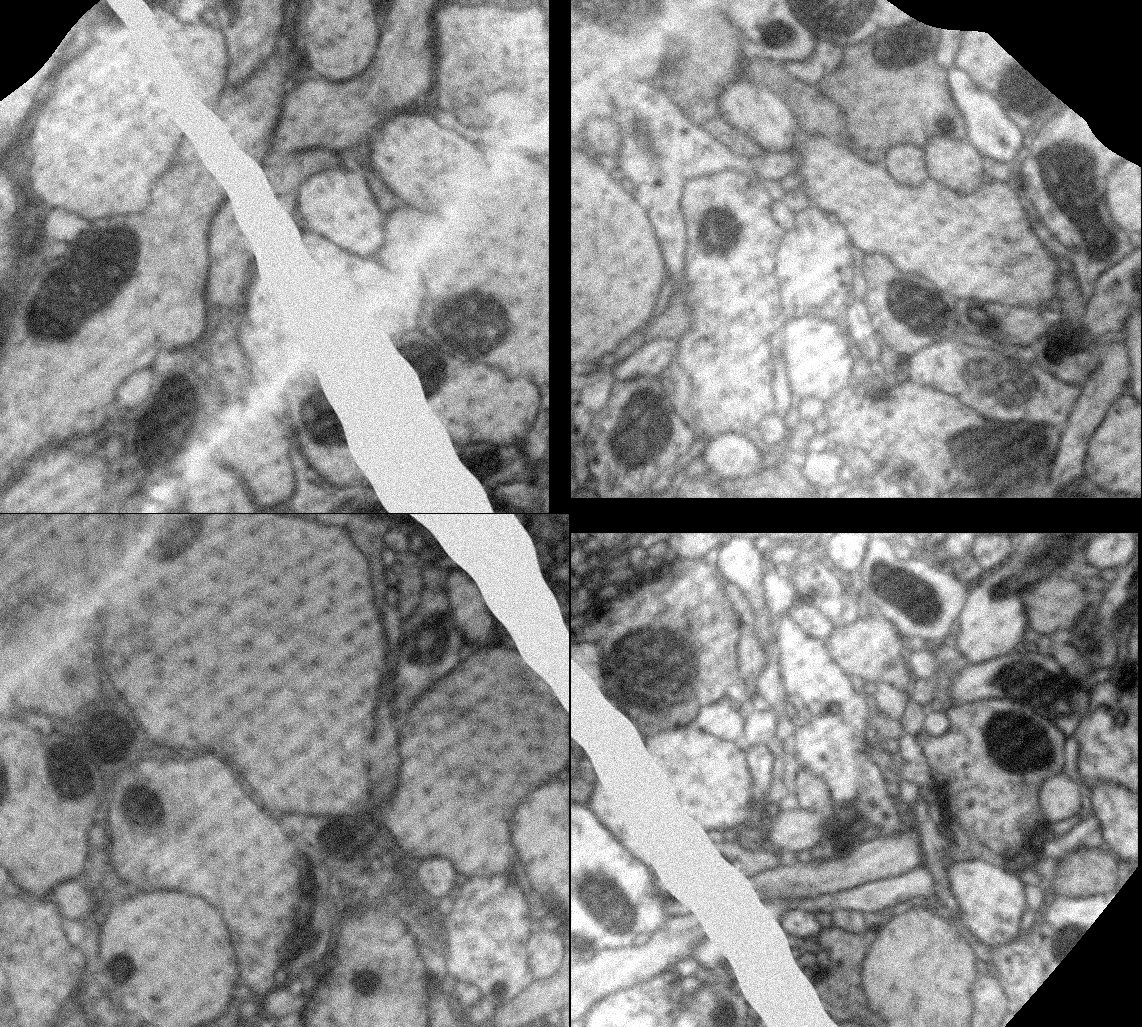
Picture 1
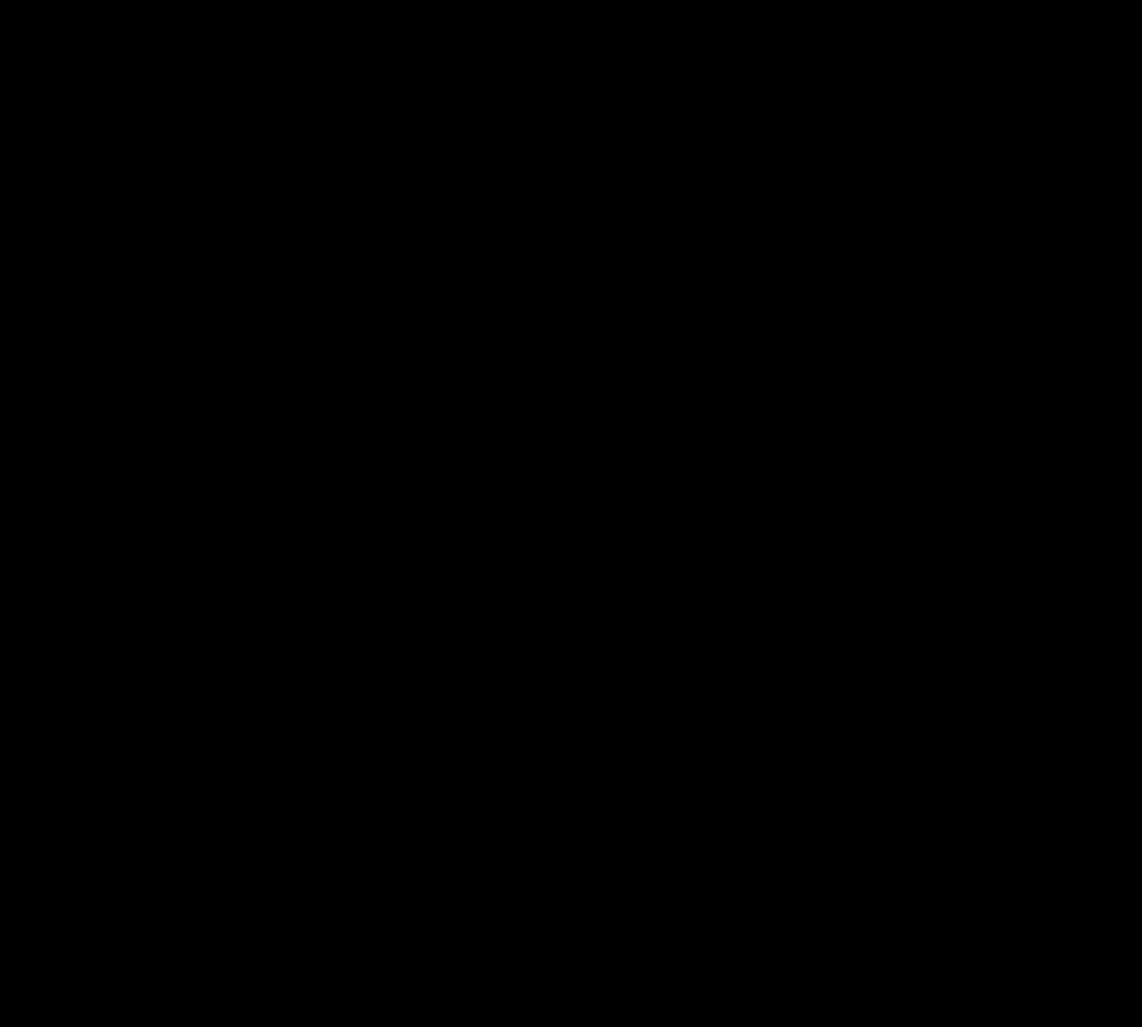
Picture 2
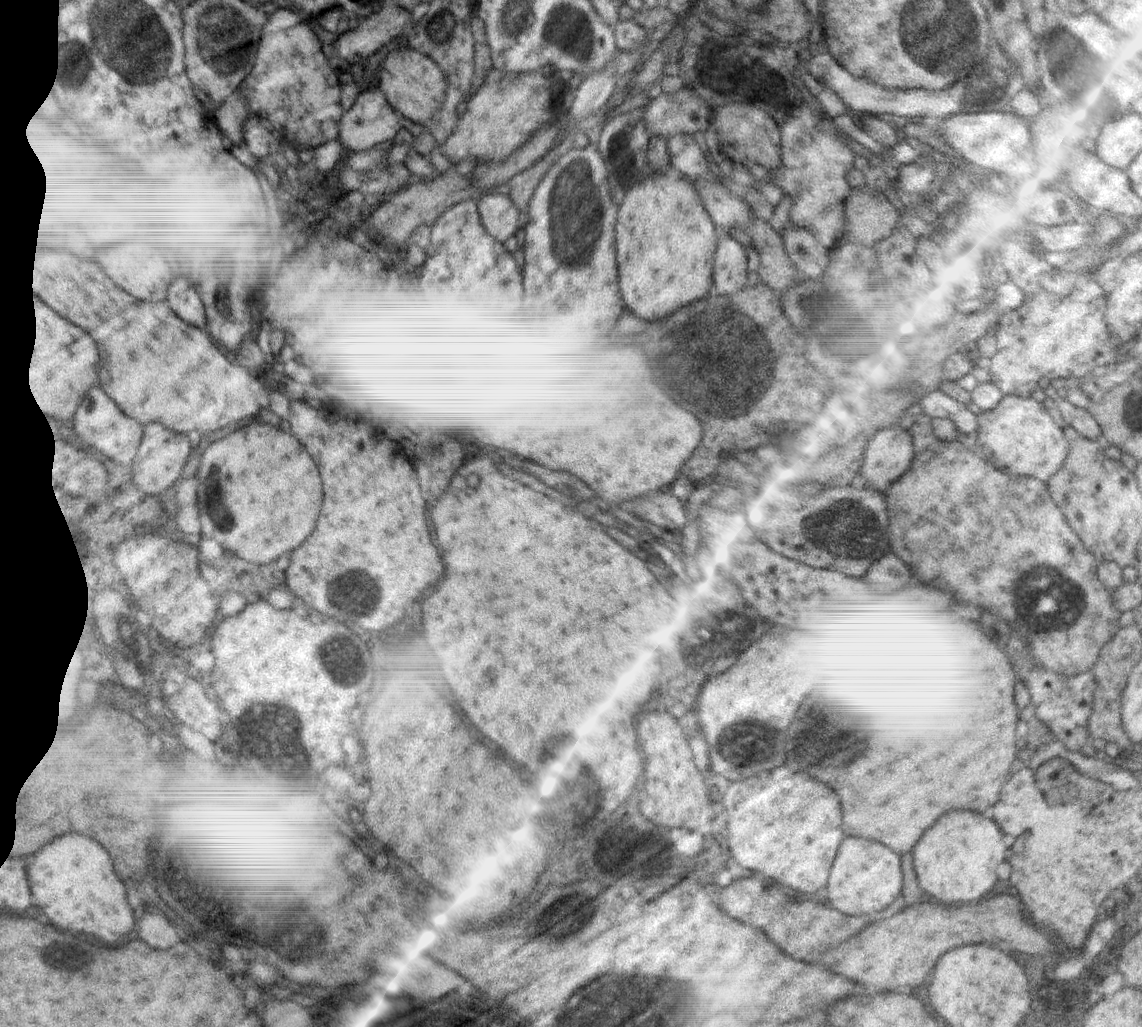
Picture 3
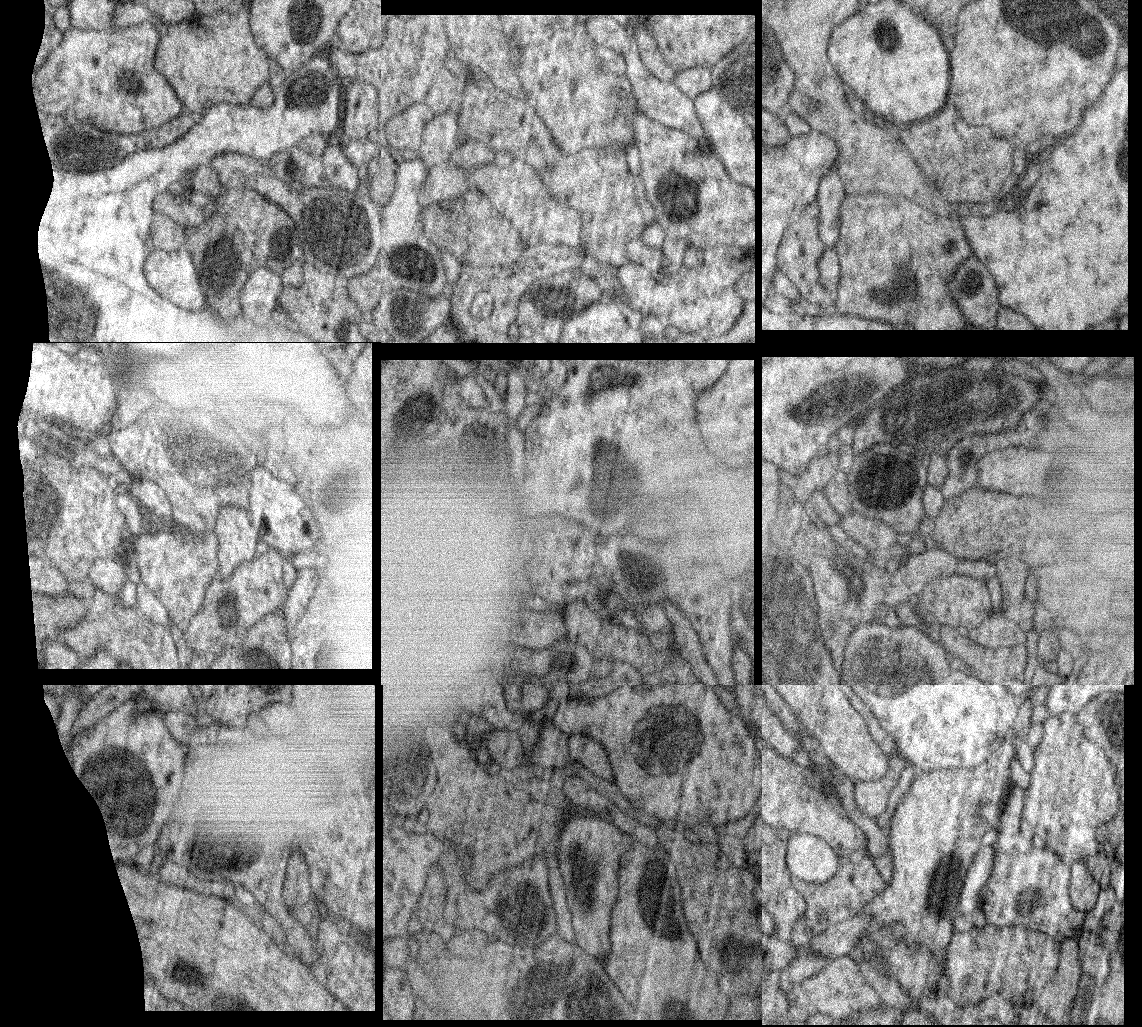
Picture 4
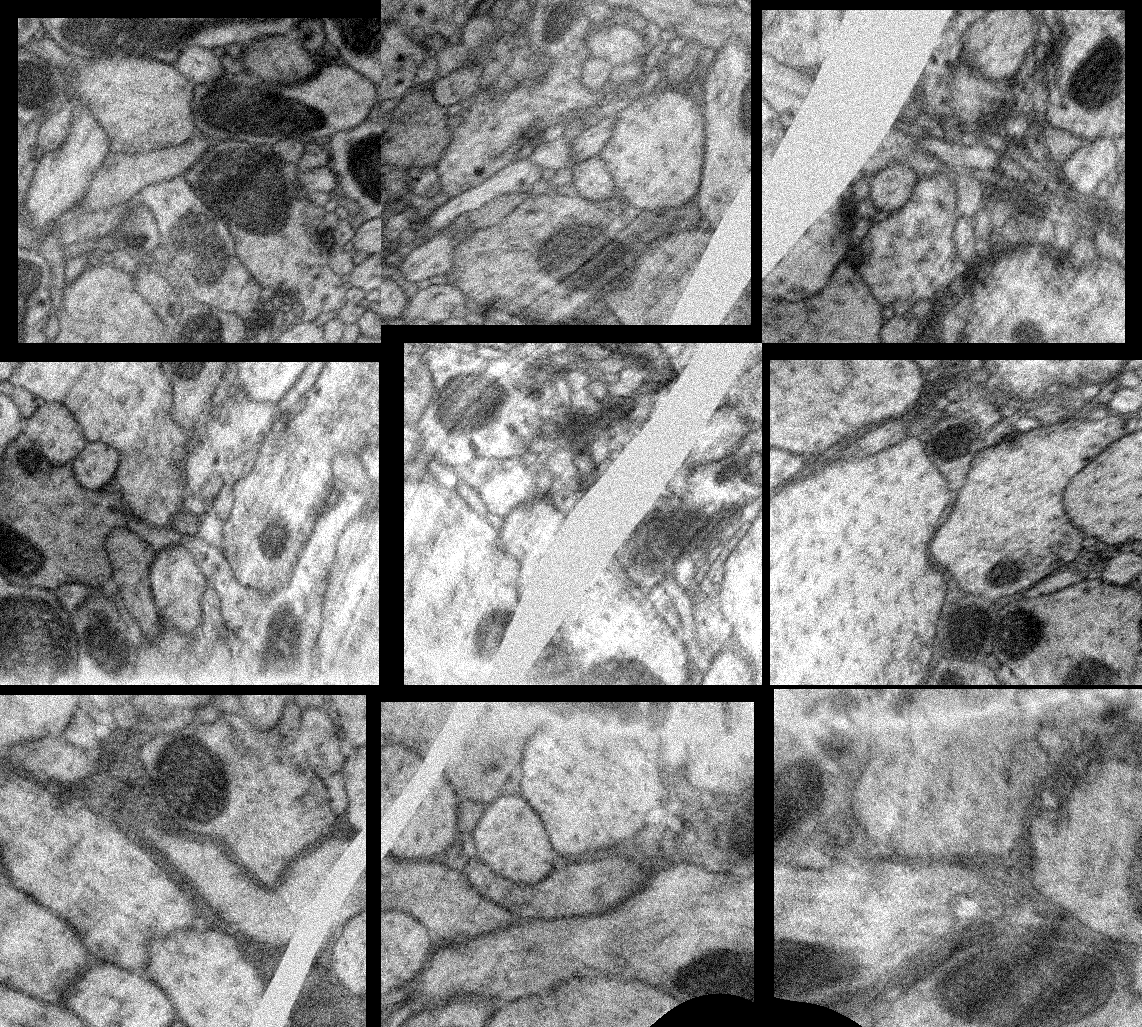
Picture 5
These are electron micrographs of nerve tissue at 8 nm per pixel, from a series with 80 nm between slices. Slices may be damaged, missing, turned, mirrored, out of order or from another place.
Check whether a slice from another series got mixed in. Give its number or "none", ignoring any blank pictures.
4

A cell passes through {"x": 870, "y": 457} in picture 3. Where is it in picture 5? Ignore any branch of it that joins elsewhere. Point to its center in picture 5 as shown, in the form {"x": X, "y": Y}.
{"x": 387, "y": 299}

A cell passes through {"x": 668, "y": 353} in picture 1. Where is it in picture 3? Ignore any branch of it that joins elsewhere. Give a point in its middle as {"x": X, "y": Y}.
{"x": 886, "y": 575}

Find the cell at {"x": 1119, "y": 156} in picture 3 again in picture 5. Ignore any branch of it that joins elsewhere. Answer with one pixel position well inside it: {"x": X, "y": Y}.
{"x": 201, "y": 65}

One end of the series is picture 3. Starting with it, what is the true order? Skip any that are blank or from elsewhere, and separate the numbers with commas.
3, 1, 5

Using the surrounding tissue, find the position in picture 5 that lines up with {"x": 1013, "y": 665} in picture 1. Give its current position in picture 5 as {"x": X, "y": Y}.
{"x": 357, "y": 60}

